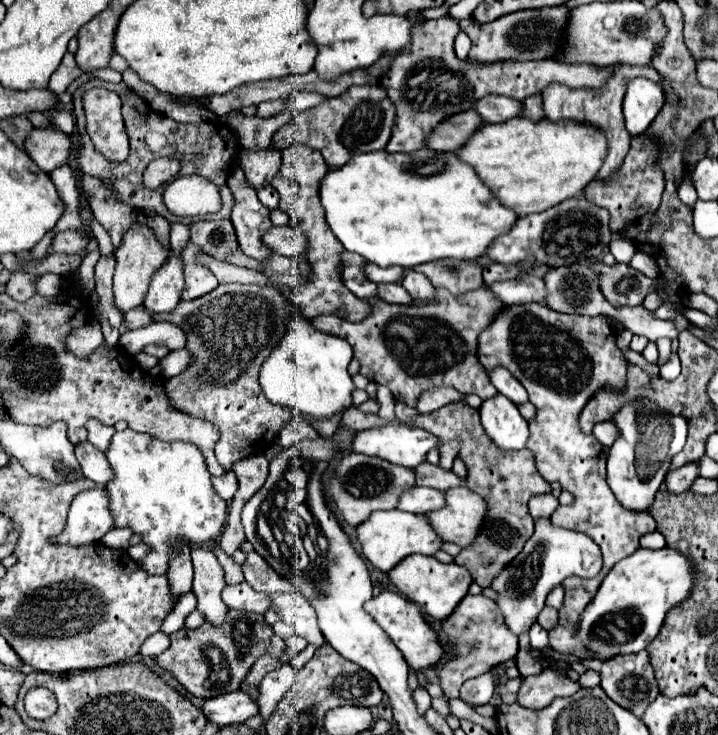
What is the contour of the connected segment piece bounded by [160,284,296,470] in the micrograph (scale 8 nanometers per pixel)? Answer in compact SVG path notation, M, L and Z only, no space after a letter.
M220 284L212 292L196 300L180 302L172 312L160 316L160 322L174 322L188 332L186 348L194 354L192 366L166 380L166 394L182 412L208 420L220 428L222 436L218 440L216 458L226 470L230 470L236 460L250 456L252 446L254 454L264 454L268 446L274 446L278 432L292 418L290 408L282 410L282 406L266 400L258 382L258 372L284 338L288 316L294 312L296 308L276 288L258 284Z

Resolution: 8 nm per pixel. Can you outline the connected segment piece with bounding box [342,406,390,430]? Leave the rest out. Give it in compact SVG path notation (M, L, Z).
M350 408L342 416L342 428L352 428L352 430L366 430L366 428L376 428L376 426L386 426L390 422L384 422L378 416L364 416L358 408Z

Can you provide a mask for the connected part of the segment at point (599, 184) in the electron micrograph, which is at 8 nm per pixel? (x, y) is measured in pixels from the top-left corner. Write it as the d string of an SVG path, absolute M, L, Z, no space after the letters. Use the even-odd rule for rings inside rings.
M636 136L632 140L632 148L628 156L624 158L624 164L616 172L608 180L596 180L586 186L584 196L592 204L608 208L612 232L620 232L626 226L626 222L636 218L636 214L638 218L642 218L644 214L654 214L658 210L664 192L664 180L660 168L656 168L654 164L656 152L658 152L656 140L644 140L642 136Z

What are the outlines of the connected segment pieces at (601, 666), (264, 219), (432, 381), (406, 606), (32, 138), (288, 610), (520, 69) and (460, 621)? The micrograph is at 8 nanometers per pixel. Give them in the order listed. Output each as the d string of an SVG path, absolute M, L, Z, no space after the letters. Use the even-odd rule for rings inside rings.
M638 652L632 656L616 656L610 660L580 660L586 668L592 668L596 672L600 672L602 676L602 690L608 694L608 698L612 698L618 706L630 710L634 716L642 716L644 710L648 708L648 704L652 704L658 696L658 684L654 678L654 670L650 666L650 658L648 652Z
M234 170L228 178L228 188L234 194L234 208L232 208L232 222L236 222L236 238L240 244L240 250L256 260L266 260L272 252L264 248L260 242L260 236L270 228L270 210L262 206L256 192L248 188L244 182L242 170Z
M438 288L436 300L430 302L398 306L370 300L370 304L372 316L360 322L348 322L338 316L318 316L312 320L314 328L344 338L352 346L354 358L360 360L360 374L368 380L390 388L394 398L400 398L408 406L414 406L418 396L432 386L454 386L482 400L498 394L478 360L480 332L506 306L502 300L496 300L492 290L478 288L464 296L452 296L444 288Z
M382 592L380 596L368 600L364 604L364 608L370 612L370 616L384 628L384 632L390 636L390 640L398 646L398 650L404 654L406 662L410 668L414 670L422 670L422 668L428 668L428 666L434 666L438 664L446 650L444 646L438 642L438 636L436 632L432 630L432 626L424 620L422 612L418 610L416 604L412 604L408 598L404 598L402 594L398 592Z
M34 128L26 140L26 150L44 172L52 172L54 168L70 162L72 140L62 130Z
M272 594L272 606L278 608L278 614L286 624L292 624L294 628L298 628L298 636L306 638L306 642L310 642L318 648L322 644L326 644L326 640L318 628L316 612L308 604L308 600L296 596L296 594Z
M448 16L416 22L412 26L410 44L394 56L388 72L380 76L380 86L396 106L392 138L386 144L388 152L414 152L424 148L424 140L430 136L432 128L458 112L470 110L476 100L488 94L524 100L532 94L540 94L550 82L568 84L570 88L598 88L612 76L610 66L600 68L592 64L560 64L554 60L504 60L494 64L476 64L472 60L460 60L454 54L454 40L460 31L456 20ZM434 80L456 80L456 84L436 84Z
M468 594L454 610L454 614L448 620L444 620L442 626L446 632L446 642L454 648L454 658L450 658L440 670L440 684L448 698L458 698L460 686L466 680L482 676L498 664L514 660L514 656L518 654L518 636L512 634L512 630L508 630L498 604L482 594Z

